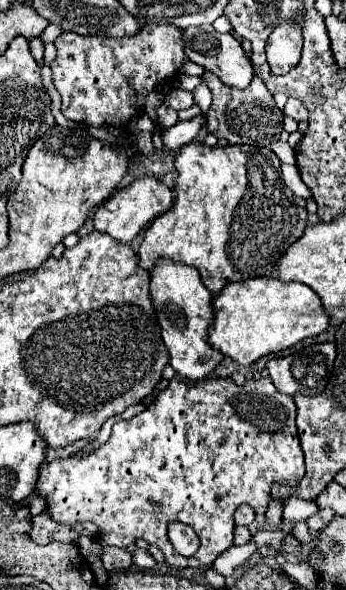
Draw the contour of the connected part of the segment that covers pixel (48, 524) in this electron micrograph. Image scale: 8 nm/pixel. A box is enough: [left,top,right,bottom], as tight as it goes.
[28,511,80,545]

